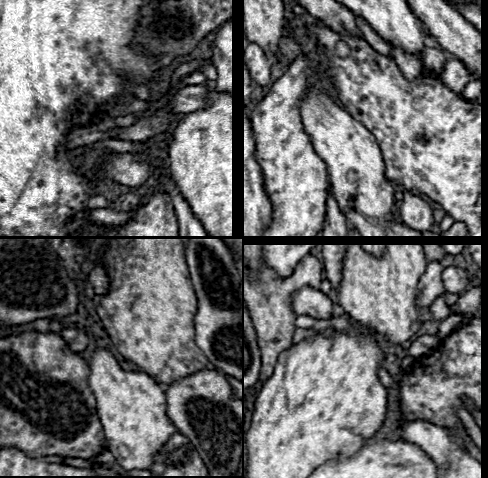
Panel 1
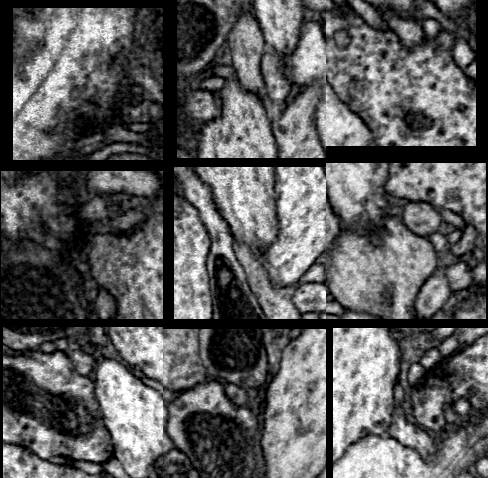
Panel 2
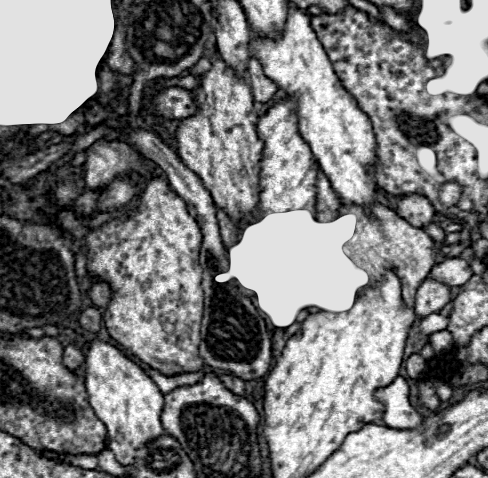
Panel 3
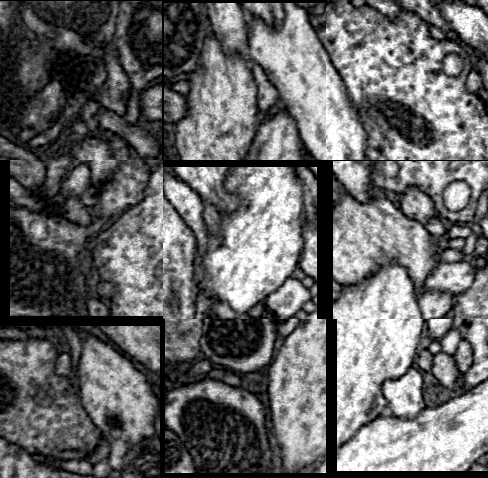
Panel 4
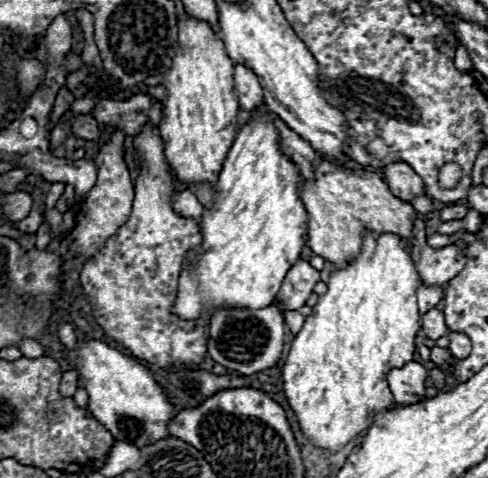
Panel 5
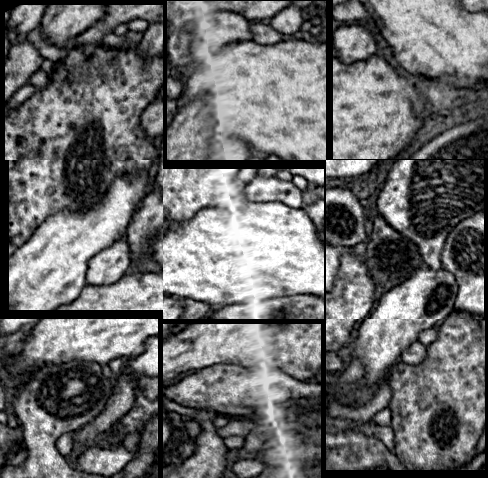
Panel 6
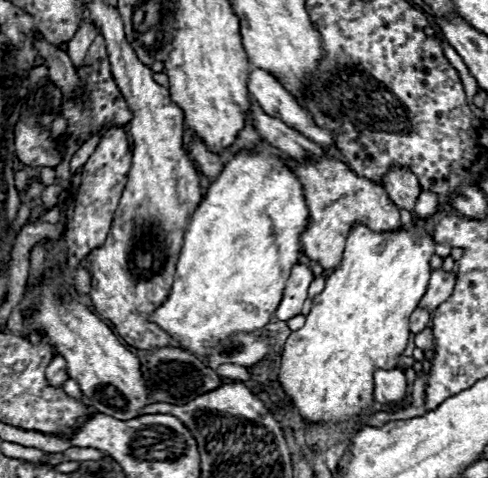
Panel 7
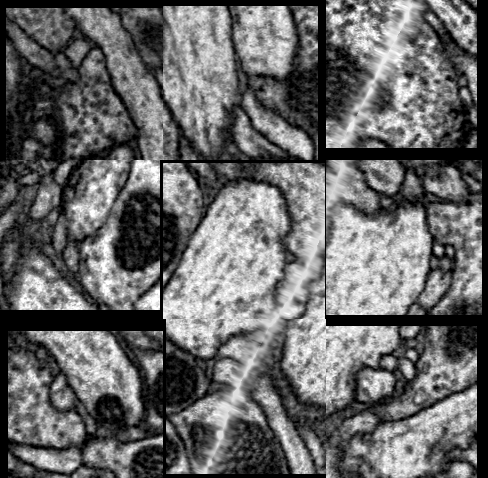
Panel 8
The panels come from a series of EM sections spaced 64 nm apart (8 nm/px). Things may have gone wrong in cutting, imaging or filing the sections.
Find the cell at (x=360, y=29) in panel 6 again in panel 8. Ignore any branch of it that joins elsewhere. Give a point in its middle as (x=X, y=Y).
(x=373, y=385)

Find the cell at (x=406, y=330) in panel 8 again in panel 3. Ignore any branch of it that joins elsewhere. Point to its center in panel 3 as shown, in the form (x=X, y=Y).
(x=433, y=297)

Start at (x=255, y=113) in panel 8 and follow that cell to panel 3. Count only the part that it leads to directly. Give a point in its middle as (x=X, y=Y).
(x=263, y=89)

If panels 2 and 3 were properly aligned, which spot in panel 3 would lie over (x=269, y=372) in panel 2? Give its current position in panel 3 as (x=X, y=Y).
(x=270, y=365)

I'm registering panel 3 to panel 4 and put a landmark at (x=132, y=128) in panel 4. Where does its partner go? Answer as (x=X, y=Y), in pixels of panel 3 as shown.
(x=133, y=127)

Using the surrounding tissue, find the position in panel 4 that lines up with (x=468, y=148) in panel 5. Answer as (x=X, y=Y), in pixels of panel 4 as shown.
(x=475, y=172)

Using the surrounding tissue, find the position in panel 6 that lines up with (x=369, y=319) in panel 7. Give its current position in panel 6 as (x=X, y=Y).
(x=283, y=90)

